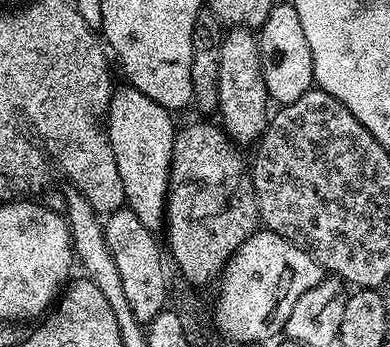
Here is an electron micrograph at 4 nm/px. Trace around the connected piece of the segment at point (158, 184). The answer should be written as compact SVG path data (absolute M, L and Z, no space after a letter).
M130 85L119 86L112 92L105 116L105 134L114 154L117 183L126 206L136 214L146 228L157 231L162 228L166 218L166 201L171 174L171 157L175 148L175 132L172 114L157 104L140 90Z

